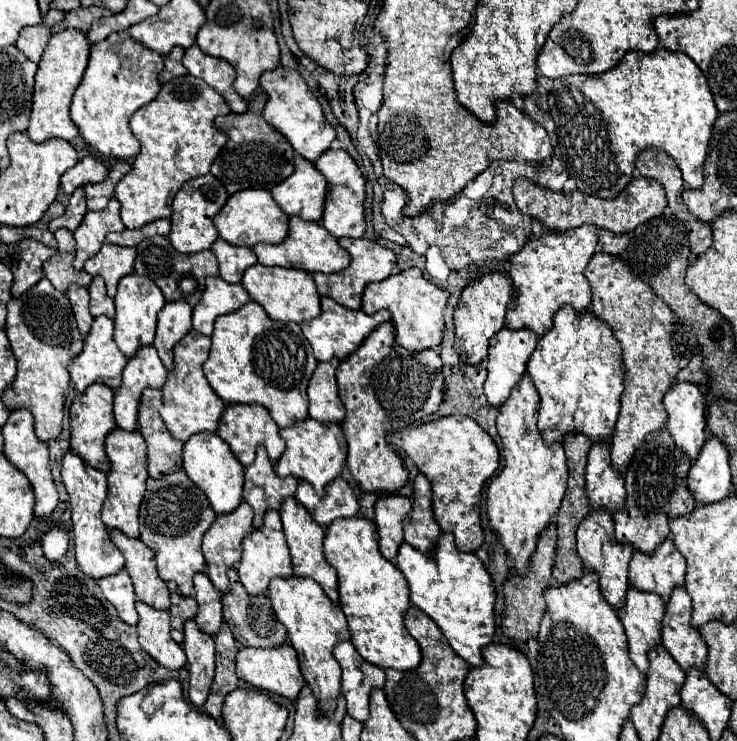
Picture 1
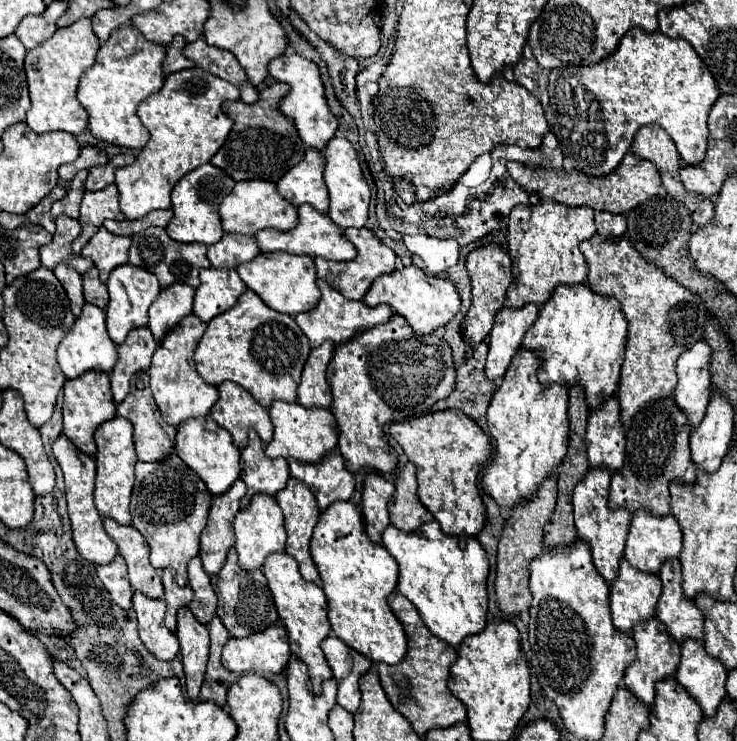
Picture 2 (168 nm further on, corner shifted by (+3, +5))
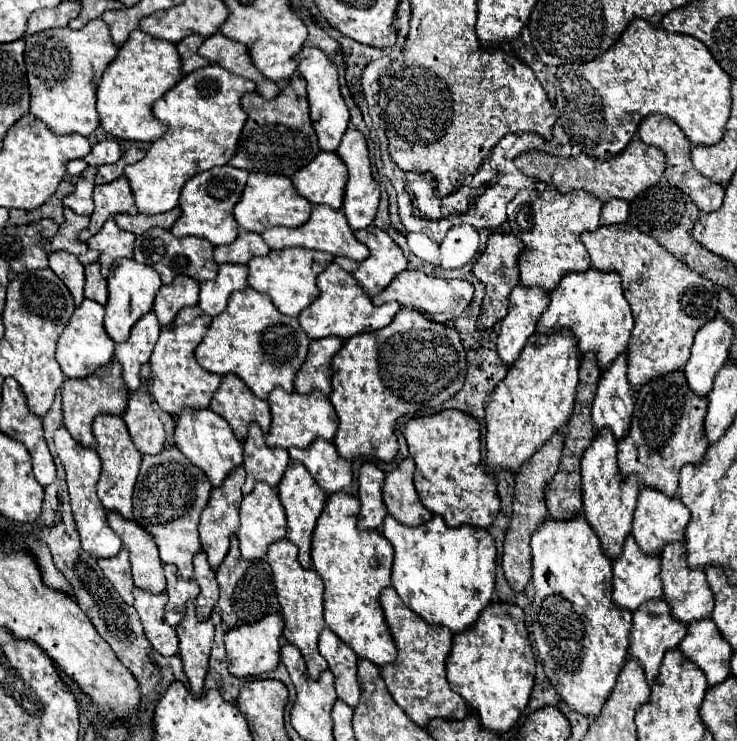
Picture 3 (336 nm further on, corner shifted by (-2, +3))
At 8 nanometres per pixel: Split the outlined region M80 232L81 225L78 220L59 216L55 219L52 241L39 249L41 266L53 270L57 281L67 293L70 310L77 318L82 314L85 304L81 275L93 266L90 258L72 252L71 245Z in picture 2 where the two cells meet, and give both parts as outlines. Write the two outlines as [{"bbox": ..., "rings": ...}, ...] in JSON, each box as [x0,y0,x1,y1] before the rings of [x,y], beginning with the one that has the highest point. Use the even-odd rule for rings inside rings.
[{"bbox":[39,216,93,276],"rings":[[[59,216],[55,219],[55,232],[50,243],[39,249],[41,266],[54,270],[56,265],[65,264],[74,269],[80,276],[91,269],[93,262],[90,258],[76,255],[71,245],[81,232],[80,222]]]},{"bbox":[53,264,85,318],"rings":[[[65,264],[56,265],[53,273],[67,293],[70,310],[78,318],[82,314],[85,304],[82,277],[74,269],[69,268],[69,265]]]}]

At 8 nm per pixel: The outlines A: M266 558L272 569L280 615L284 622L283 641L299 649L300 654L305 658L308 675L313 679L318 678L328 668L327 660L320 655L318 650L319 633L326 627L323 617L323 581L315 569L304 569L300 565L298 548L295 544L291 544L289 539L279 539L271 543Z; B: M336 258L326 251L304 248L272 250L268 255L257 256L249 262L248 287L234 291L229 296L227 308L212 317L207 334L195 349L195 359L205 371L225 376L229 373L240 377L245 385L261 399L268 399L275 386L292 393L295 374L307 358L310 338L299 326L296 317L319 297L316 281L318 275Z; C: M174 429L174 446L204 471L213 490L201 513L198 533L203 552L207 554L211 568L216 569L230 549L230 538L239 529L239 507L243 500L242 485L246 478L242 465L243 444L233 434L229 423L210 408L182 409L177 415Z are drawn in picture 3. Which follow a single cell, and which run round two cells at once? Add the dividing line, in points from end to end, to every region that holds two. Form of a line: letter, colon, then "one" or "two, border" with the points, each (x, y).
A: one
B: two, border (248, 286), (261, 292), (266, 292), (270, 296), (271, 302), (281, 312), (295, 317)
C: two, border (241, 465), (239, 464), (219, 484), (213, 487)

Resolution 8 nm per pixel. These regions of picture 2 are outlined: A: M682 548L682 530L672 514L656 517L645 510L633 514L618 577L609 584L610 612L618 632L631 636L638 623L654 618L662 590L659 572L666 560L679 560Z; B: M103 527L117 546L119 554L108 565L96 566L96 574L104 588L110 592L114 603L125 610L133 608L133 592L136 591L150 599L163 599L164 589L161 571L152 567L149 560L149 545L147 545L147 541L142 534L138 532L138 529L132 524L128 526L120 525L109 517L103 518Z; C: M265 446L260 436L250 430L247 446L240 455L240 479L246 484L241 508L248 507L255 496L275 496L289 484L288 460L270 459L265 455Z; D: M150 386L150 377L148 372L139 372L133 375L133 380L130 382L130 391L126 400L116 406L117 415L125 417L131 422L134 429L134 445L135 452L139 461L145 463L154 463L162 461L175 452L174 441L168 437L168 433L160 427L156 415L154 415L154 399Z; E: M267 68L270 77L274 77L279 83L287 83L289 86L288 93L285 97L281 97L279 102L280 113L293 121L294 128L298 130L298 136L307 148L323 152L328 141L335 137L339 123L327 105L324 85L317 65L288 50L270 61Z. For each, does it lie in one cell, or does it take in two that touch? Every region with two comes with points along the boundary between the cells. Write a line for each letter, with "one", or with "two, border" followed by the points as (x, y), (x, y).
A: two, border (624, 557), (633, 568), (649, 575), (658, 576)
B: two, border (118, 554), (126, 565), (128, 581), (133, 591)
C: one
D: one
E: one

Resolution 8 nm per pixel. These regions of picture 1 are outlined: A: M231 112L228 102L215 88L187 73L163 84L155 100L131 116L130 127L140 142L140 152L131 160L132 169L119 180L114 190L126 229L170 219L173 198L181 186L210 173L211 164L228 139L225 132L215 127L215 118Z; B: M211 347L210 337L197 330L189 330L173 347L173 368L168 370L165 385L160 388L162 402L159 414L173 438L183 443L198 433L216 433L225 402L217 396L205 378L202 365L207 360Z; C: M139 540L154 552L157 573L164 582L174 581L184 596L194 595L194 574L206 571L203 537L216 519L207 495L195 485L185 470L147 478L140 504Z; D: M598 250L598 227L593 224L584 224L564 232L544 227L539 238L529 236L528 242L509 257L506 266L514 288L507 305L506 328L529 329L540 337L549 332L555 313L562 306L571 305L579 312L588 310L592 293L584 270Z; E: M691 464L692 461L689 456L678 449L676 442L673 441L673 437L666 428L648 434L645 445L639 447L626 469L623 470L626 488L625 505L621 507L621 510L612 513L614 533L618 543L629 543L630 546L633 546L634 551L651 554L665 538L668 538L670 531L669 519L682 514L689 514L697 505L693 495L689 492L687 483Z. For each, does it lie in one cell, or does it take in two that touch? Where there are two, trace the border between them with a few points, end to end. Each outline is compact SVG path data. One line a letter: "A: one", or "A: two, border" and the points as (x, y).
A: one
B: one
C: one
D: one
E: one

